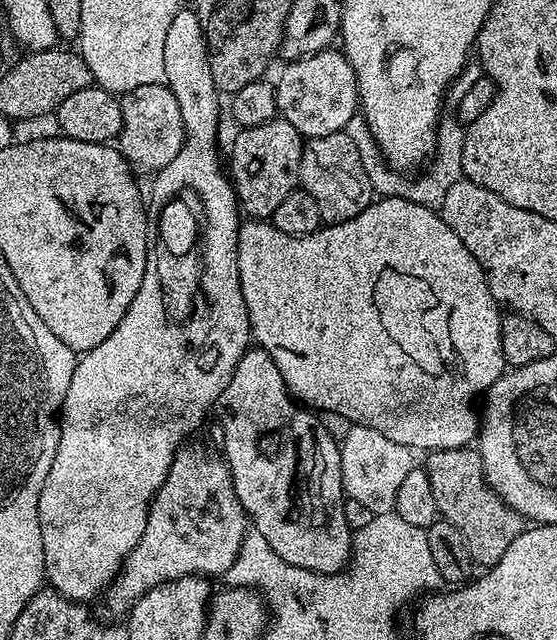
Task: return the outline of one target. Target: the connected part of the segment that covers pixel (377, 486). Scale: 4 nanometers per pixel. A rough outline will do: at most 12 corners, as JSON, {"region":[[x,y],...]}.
{"region":[[354,426],[341,487],[374,514],[393,510],[414,451]]}

